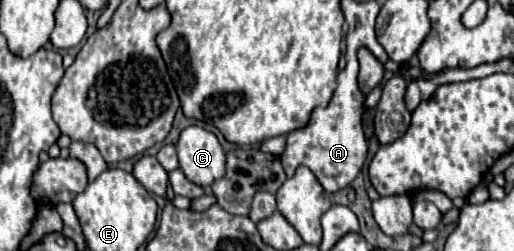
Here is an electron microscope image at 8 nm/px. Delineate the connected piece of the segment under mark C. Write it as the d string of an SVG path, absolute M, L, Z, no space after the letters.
M185 127L177 143L179 165L189 181L209 187L225 175L225 151L217 137L203 127Z

